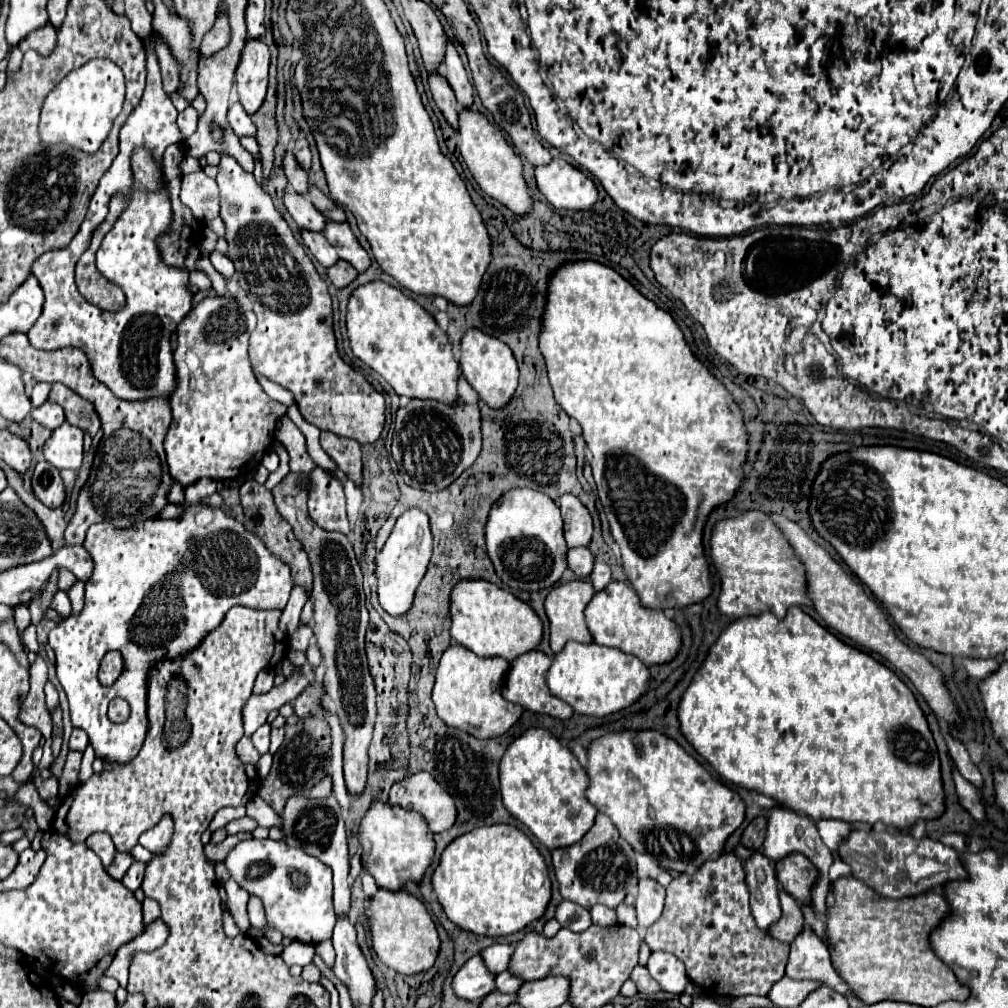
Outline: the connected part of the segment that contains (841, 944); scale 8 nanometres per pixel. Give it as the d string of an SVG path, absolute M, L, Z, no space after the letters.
M842 876L832 884L834 904L828 906L826 918L826 936L828 936L828 950L832 956L832 964L838 976L848 984L858 1000L864 1004L876 1004L882 1000L902 1000L920 1006L936 1006L946 1000L966 1000L968 988L960 986L952 970L936 958L936 954L928 946L928 934L932 928L938 926L944 912L948 912L948 904L944 902L942 888L936 886L924 894L892 900L878 896L872 888L864 882L854 880L852 876Z

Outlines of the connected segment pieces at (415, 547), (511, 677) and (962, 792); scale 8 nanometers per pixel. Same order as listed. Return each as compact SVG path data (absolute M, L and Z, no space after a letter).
M412 506L408 508L394 524L390 538L386 540L382 552L376 556L376 572L378 572L378 596L380 604L392 616L408 612L412 606L412 598L416 586L420 584L424 570L432 556L432 532L430 532L430 518L424 510Z
M530 650L518 658L514 658L510 662L510 668L508 668L508 674L506 674L506 684L504 684L504 690L502 690L502 696L514 704L520 704L522 708L526 710L532 710L532 712L540 712L540 714L550 714L554 718L570 718L574 714L574 710L562 702L560 698L552 696L546 682L544 682L544 674L548 670L548 664L550 664L550 656L546 656L544 652L538 652L538 650Z
M948 758L950 762L950 768L952 768L952 776L954 776L954 784L956 784L956 792L958 792L958 800L960 804L972 814L972 818L976 818L978 822L982 822L984 818L984 804L980 802L980 796L978 796L978 788L974 784L970 784L956 768L954 760Z

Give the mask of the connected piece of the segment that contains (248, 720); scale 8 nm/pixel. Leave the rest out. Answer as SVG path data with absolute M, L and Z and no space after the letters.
M292 674L284 684L274 686L266 694L252 694L244 706L244 736L252 736L268 718L270 710L278 710L284 702L290 702L308 686L308 678Z

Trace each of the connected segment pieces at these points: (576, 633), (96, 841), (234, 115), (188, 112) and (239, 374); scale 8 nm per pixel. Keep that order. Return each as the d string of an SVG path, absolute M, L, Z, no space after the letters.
M574 580L554 586L544 600L544 610L550 620L550 648L560 652L564 642L592 642L592 636L584 622L584 608L594 594L594 586L588 580Z
M92 834L88 840L86 840L86 846L92 848L104 866L110 866L114 856L116 856L116 848L114 848L114 842L108 834Z
M240 102L230 104L228 108L228 124L234 130L236 136L254 136L256 128L248 116L248 112L244 110L244 106Z
M188 106L184 112L178 114L178 128L184 140L196 132L196 122L198 122L198 112L192 106Z
M226 294L226 296L204 298L186 314L186 318L180 322L176 330L178 346L174 350L174 362L178 374L178 388L170 400L174 424L166 434L164 450L172 478L178 480L182 486L190 486L200 478L228 480L252 472L272 446L276 422L278 418L284 416L286 406L272 400L262 390L258 378L250 368L248 338L254 330L252 324L256 326L256 316L244 314L240 304Z

